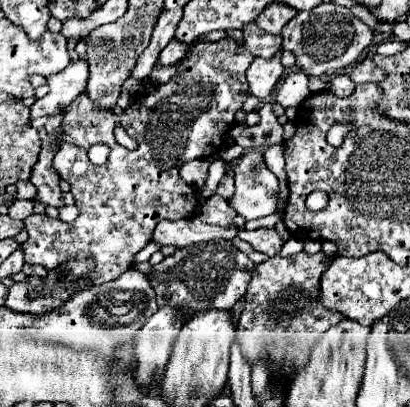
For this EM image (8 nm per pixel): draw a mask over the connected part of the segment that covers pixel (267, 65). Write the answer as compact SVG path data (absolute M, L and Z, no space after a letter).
M279 49L271 59L261 59L257 57L251 67L247 69L247 81L249 81L249 91L251 95L259 97L261 101L269 99L277 81L281 79L285 67L281 65L281 53L283 49Z

